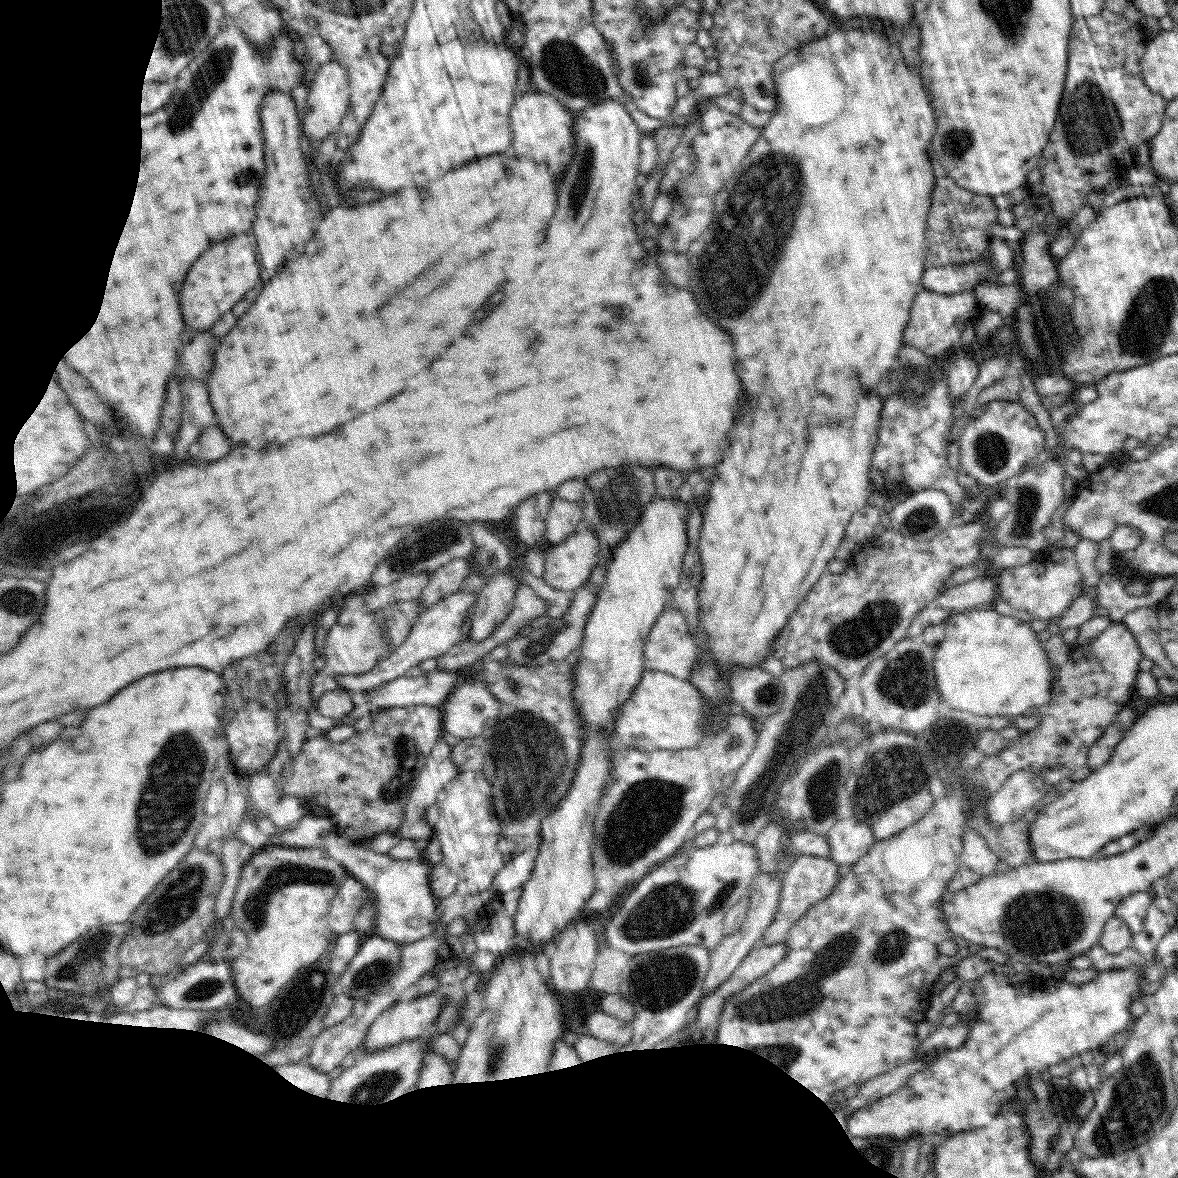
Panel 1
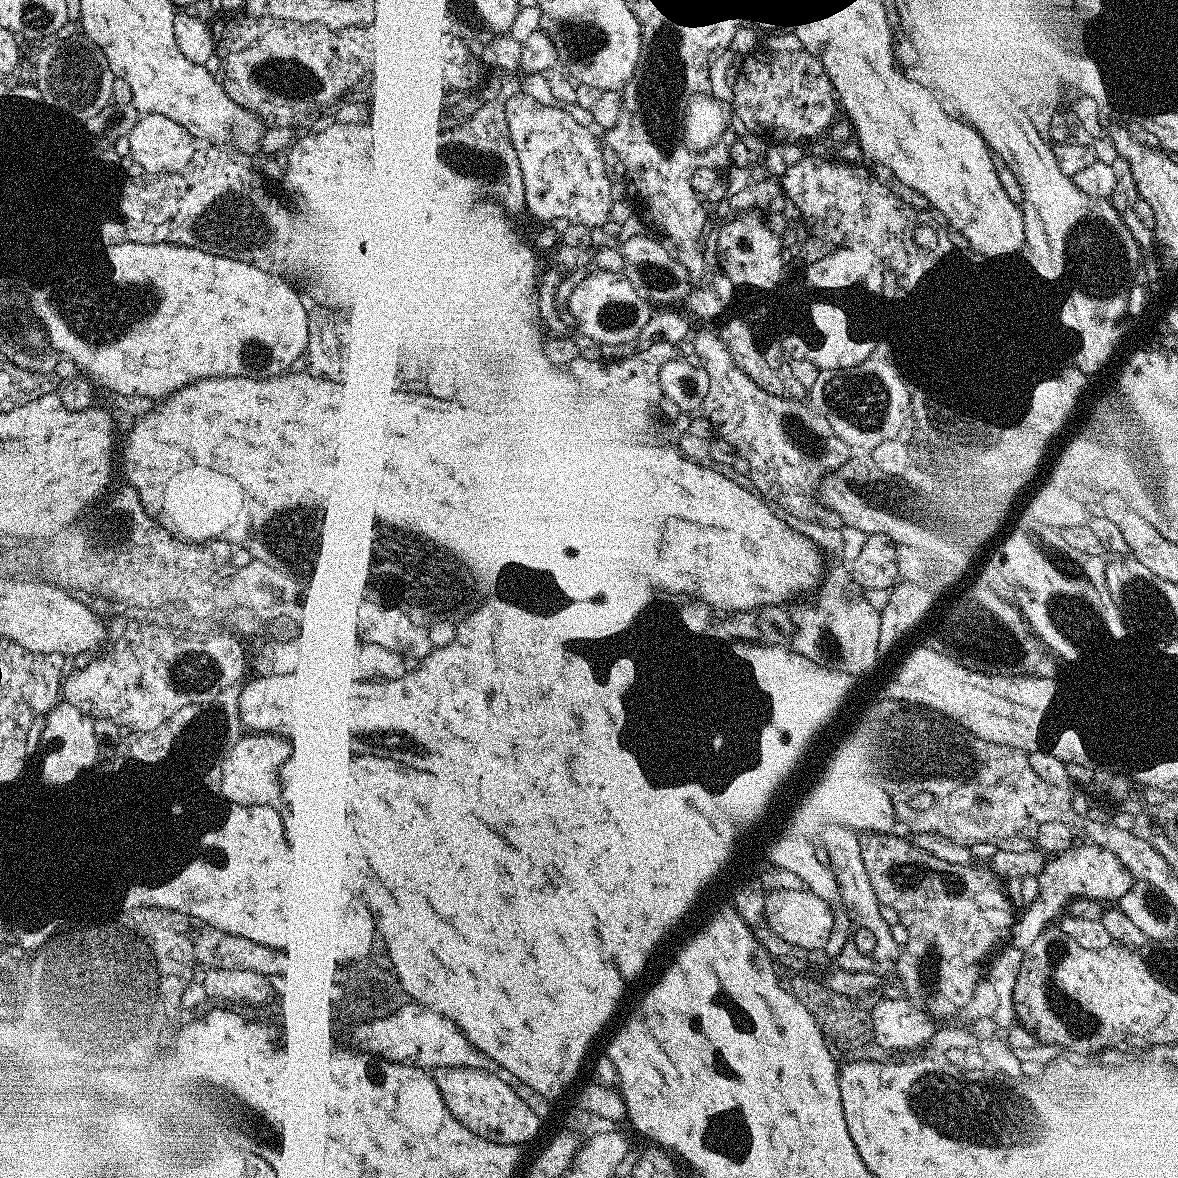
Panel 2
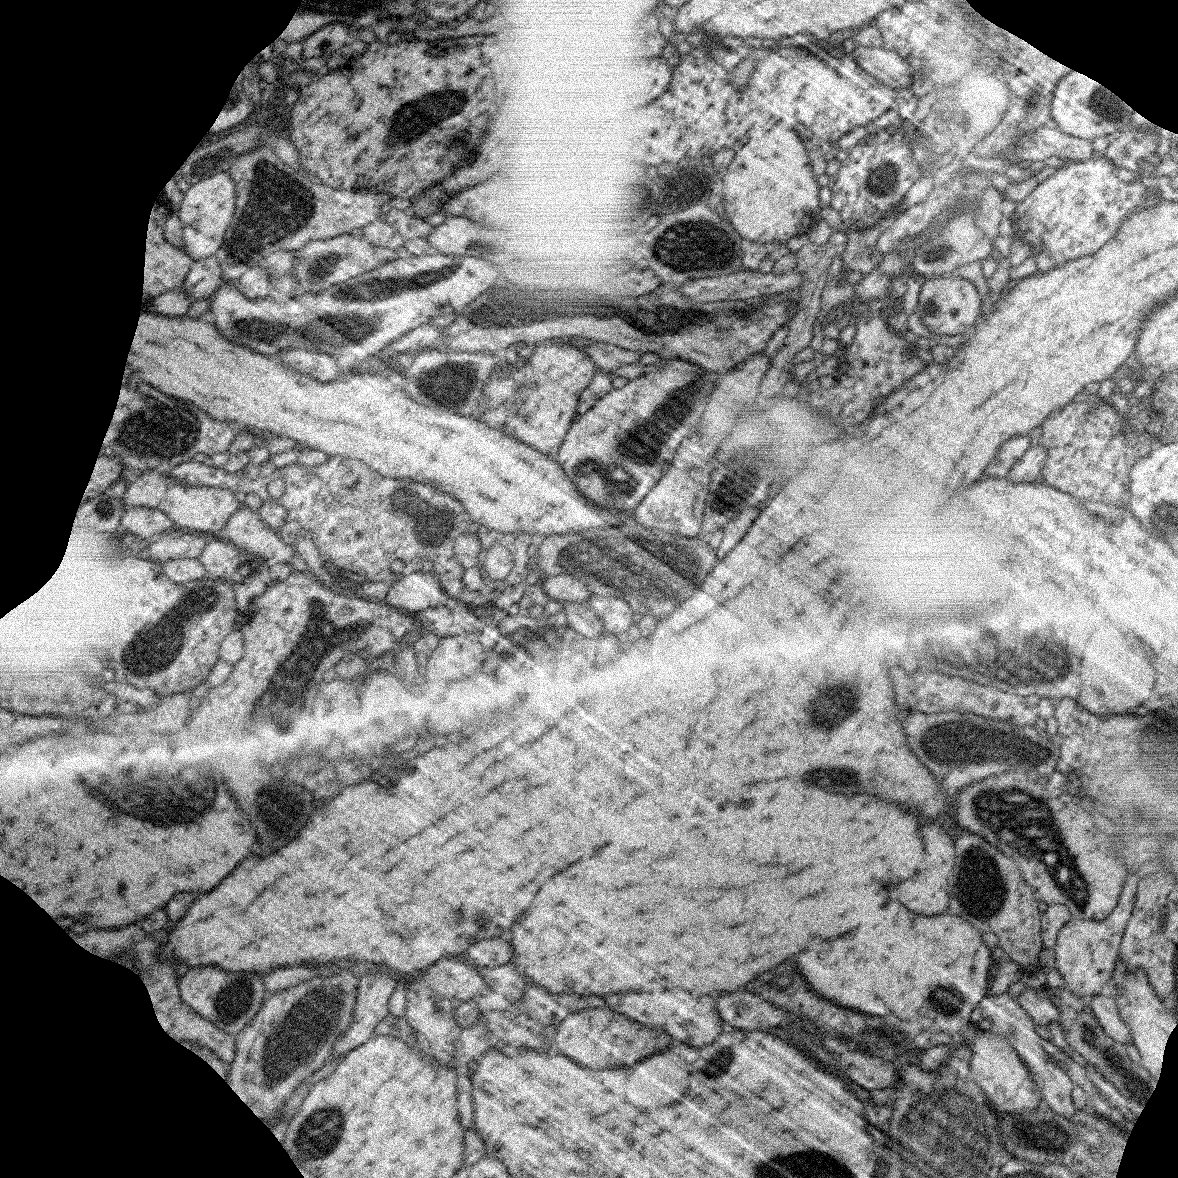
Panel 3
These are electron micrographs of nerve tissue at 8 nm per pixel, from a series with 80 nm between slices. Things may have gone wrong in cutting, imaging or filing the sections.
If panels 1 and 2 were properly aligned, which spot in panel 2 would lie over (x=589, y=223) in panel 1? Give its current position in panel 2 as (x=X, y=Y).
(x=400, y=729)

